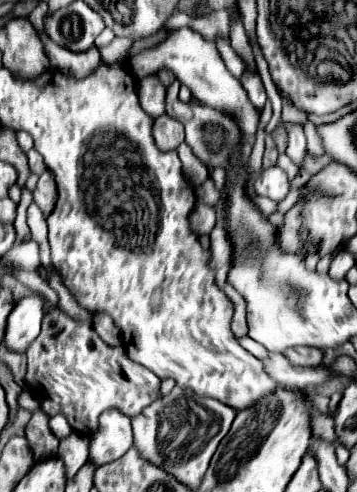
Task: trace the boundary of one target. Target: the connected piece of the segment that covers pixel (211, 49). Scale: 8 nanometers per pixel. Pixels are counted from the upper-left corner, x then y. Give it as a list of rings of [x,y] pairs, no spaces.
[[[182,27],[178,31],[170,31],[166,35],[166,39],[162,43],[158,43],[152,49],[144,49],[140,53],[136,53],[134,57],[130,57],[128,61],[130,73],[136,79],[144,79],[148,75],[156,75],[162,69],[168,69],[176,75],[176,79],[186,85],[192,95],[202,103],[208,105],[216,111],[222,111],[226,115],[234,115],[238,117],[242,131],[246,135],[246,139],[250,141],[258,129],[258,111],[254,109],[254,105],[250,103],[246,91],[242,89],[240,81],[236,77],[232,77],[232,73],[226,69],[216,45],[212,41],[206,41],[200,33],[196,33],[190,27]]]

